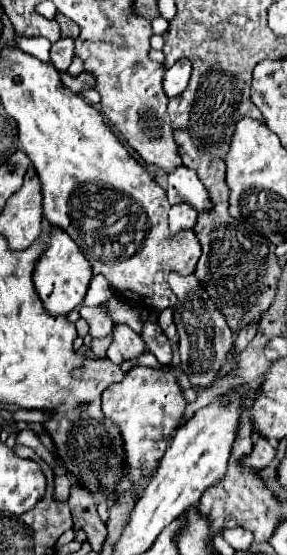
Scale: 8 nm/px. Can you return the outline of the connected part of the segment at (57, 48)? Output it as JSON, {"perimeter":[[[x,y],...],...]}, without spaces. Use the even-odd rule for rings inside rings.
{"perimeter":[[[62,38],[56,44],[52,44],[52,64],[58,72],[64,72],[74,56],[74,40]]]}

